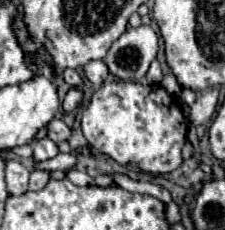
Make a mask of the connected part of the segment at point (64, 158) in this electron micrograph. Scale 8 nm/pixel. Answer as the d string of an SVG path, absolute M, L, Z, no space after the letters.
M58 153L54 159L48 159L48 161L38 161L34 165L34 169L42 169L42 171L54 171L54 169L62 169L62 171L68 171L76 165L78 161L78 155L76 153Z

